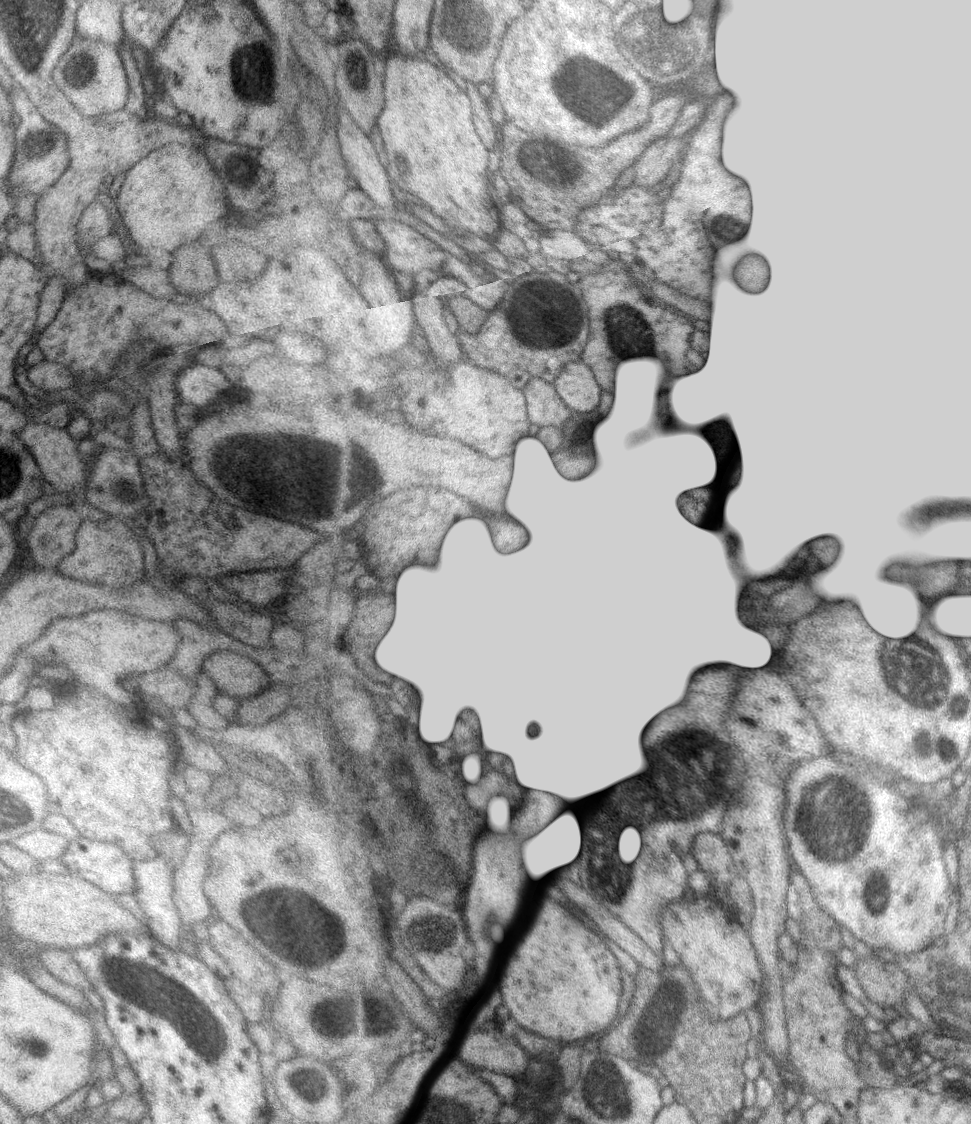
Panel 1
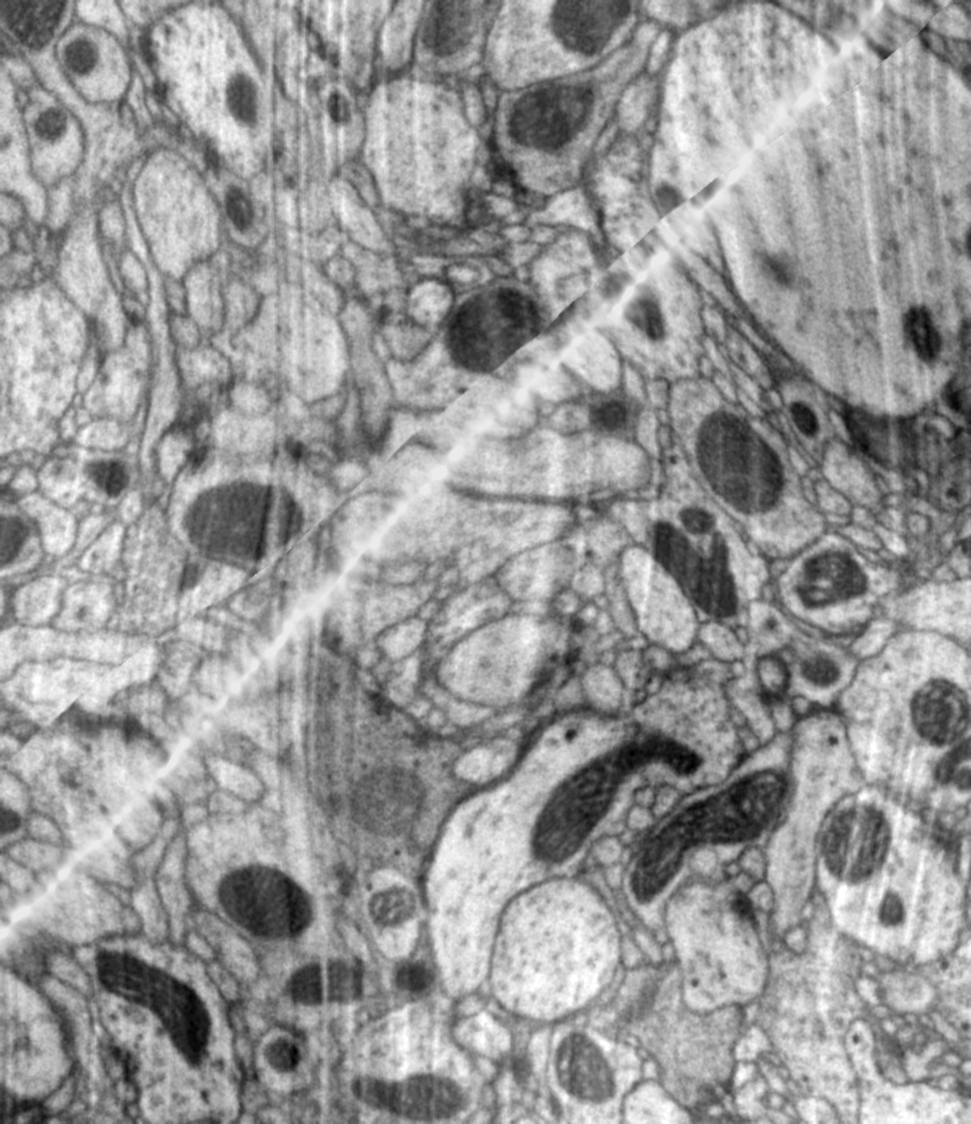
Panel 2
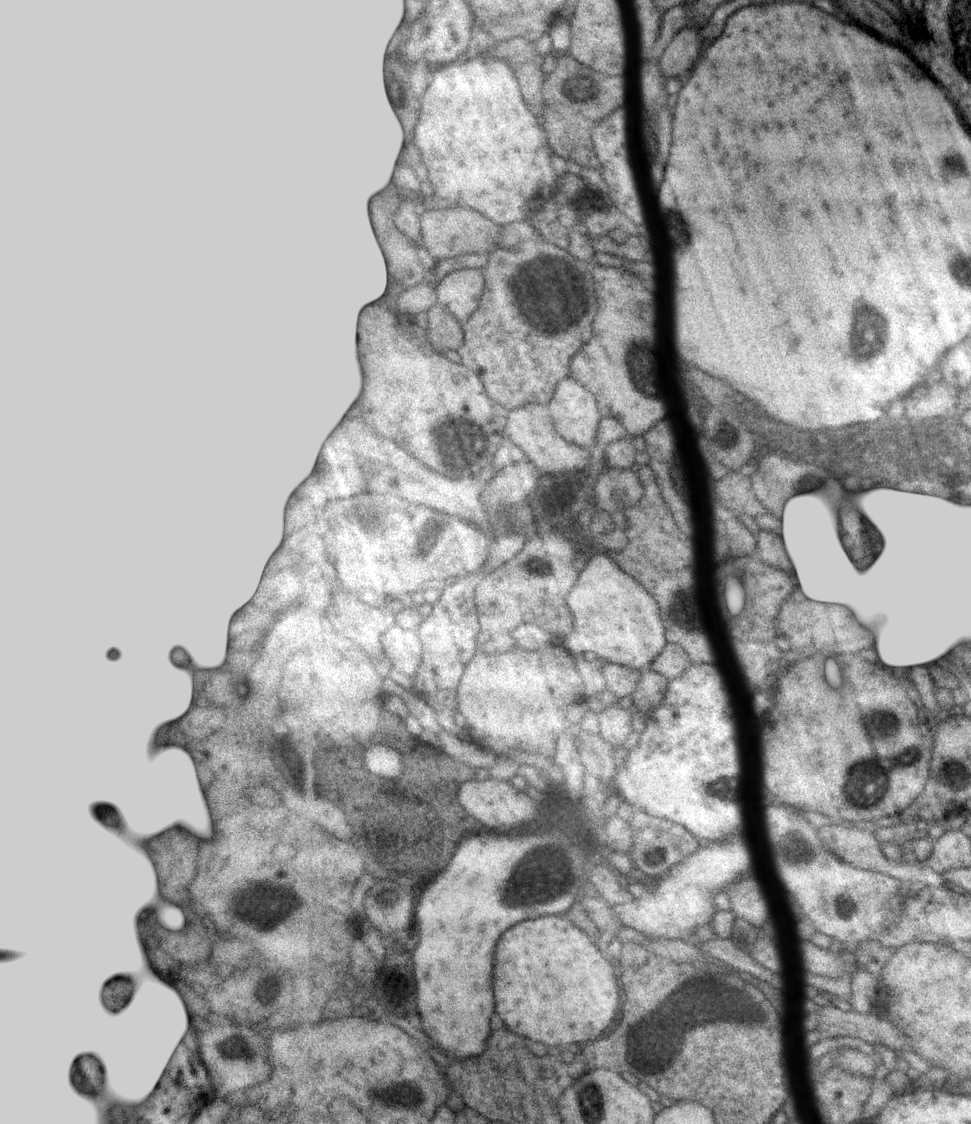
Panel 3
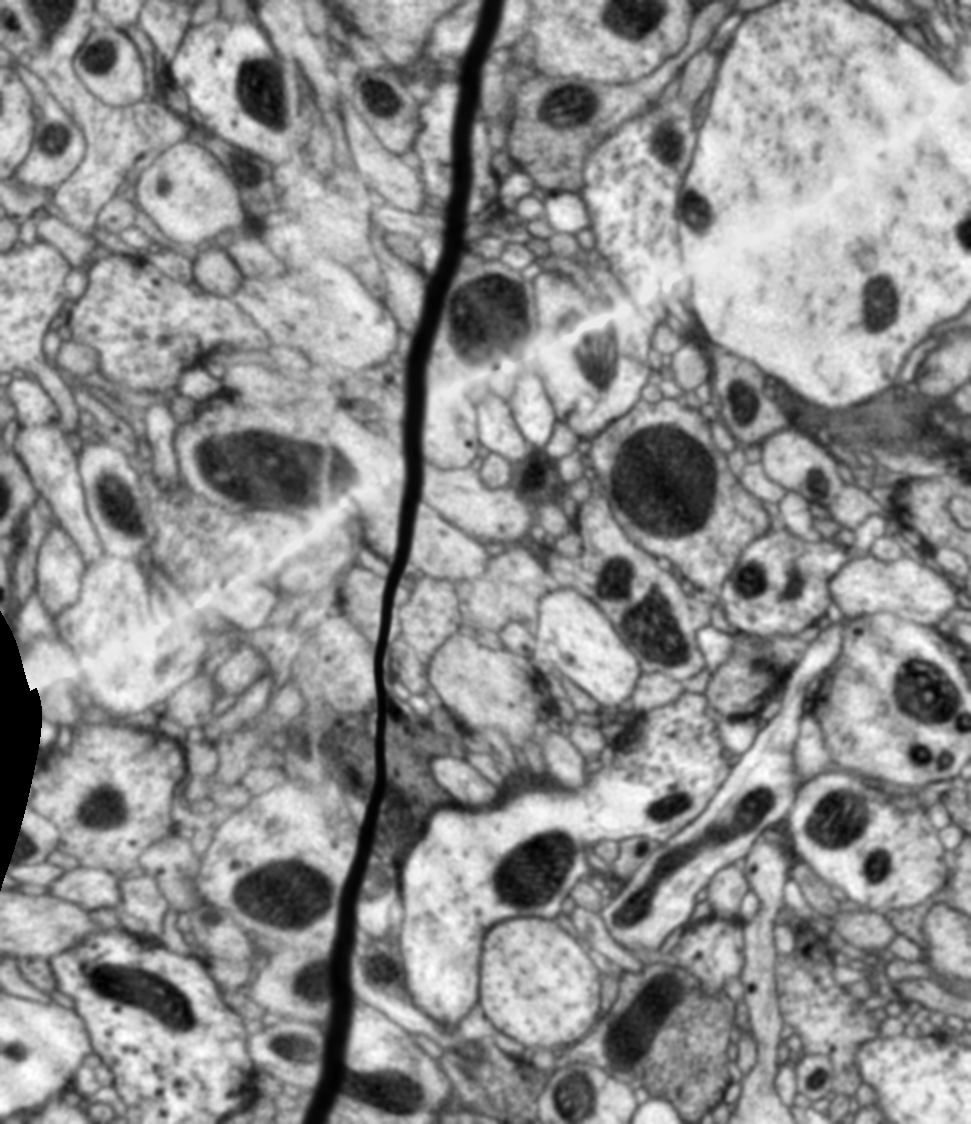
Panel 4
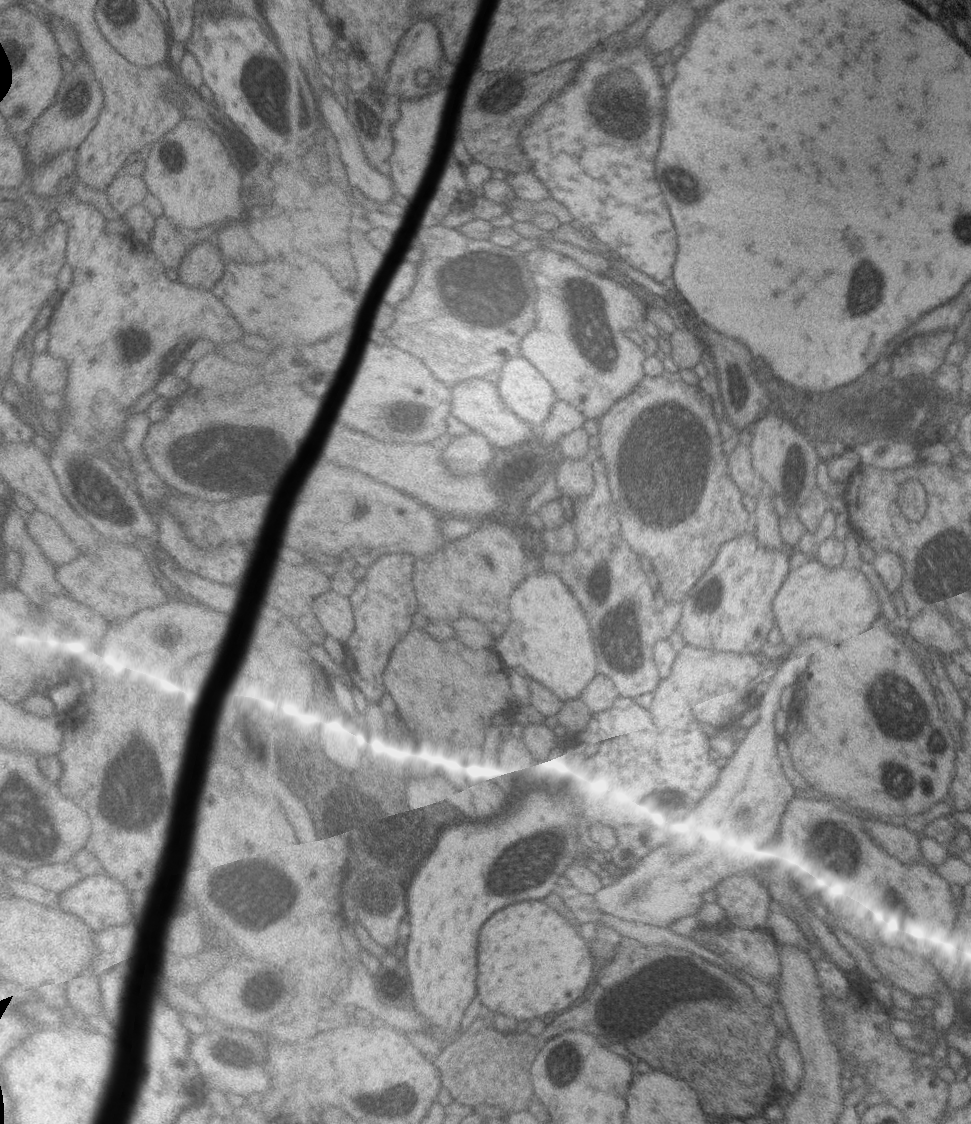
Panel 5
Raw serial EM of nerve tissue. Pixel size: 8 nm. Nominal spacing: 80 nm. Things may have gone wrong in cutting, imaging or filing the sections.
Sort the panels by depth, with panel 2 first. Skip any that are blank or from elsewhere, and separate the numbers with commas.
2, 1, 4, 5, 3

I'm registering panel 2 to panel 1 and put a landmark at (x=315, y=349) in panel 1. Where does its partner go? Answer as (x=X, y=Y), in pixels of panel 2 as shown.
(x=262, y=399)

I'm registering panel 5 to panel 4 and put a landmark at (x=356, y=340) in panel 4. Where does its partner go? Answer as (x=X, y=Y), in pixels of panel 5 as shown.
(x=319, y=321)

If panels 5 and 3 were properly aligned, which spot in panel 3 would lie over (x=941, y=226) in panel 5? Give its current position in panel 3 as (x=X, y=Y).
(x=932, y=260)

